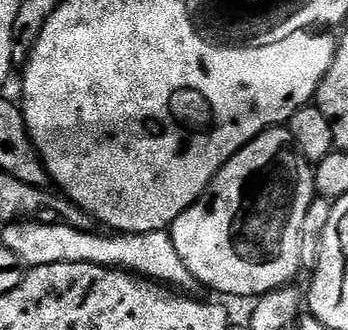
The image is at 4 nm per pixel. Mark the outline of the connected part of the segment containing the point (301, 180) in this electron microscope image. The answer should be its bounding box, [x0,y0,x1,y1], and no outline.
[170,127,316,299]

